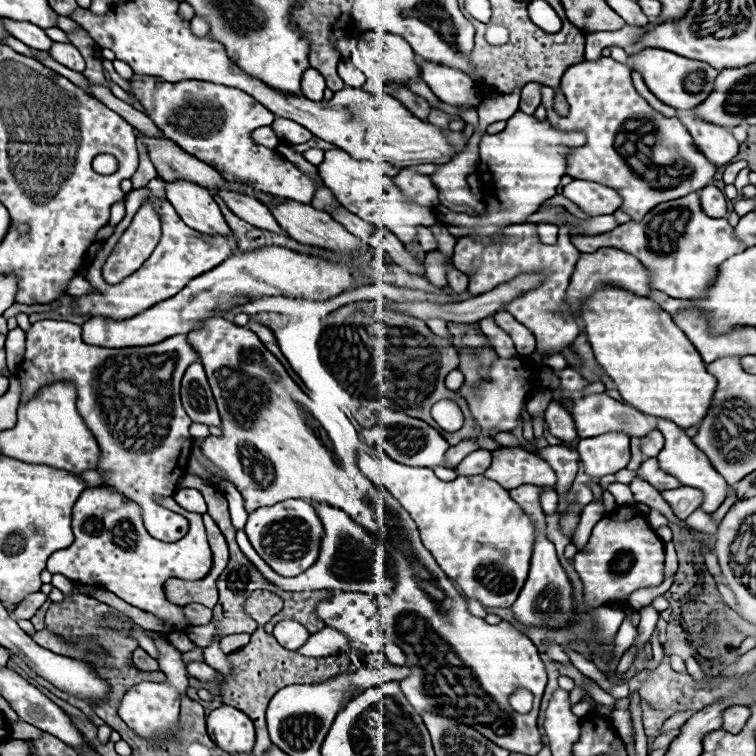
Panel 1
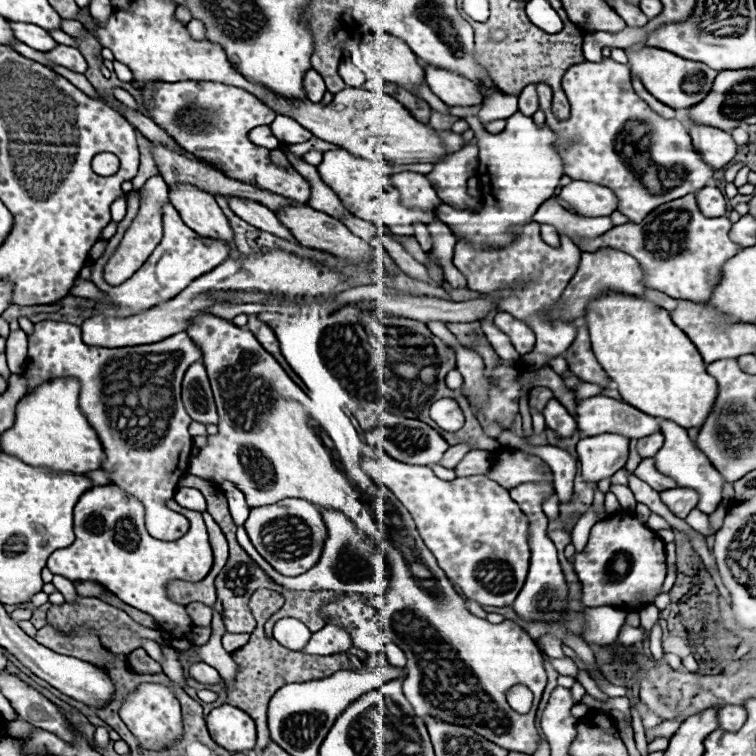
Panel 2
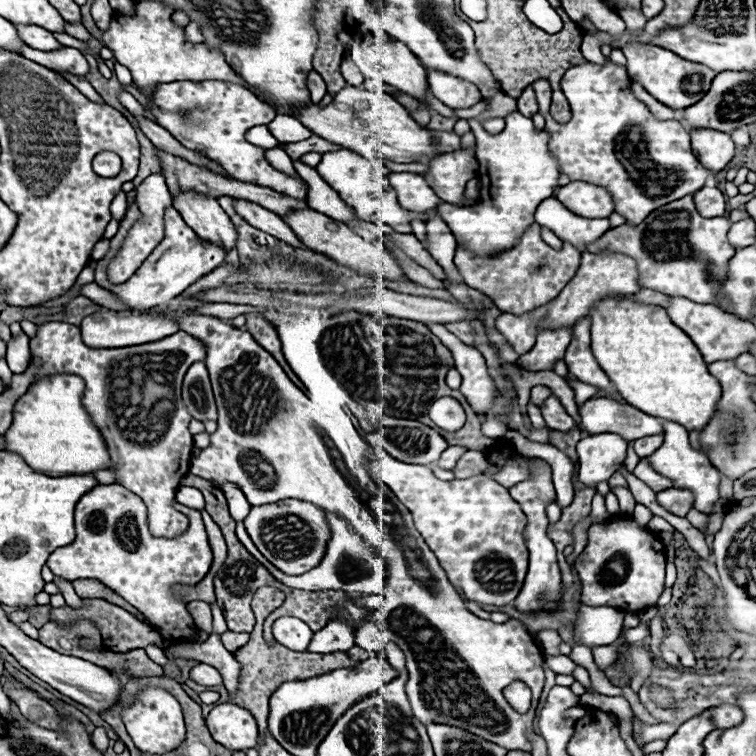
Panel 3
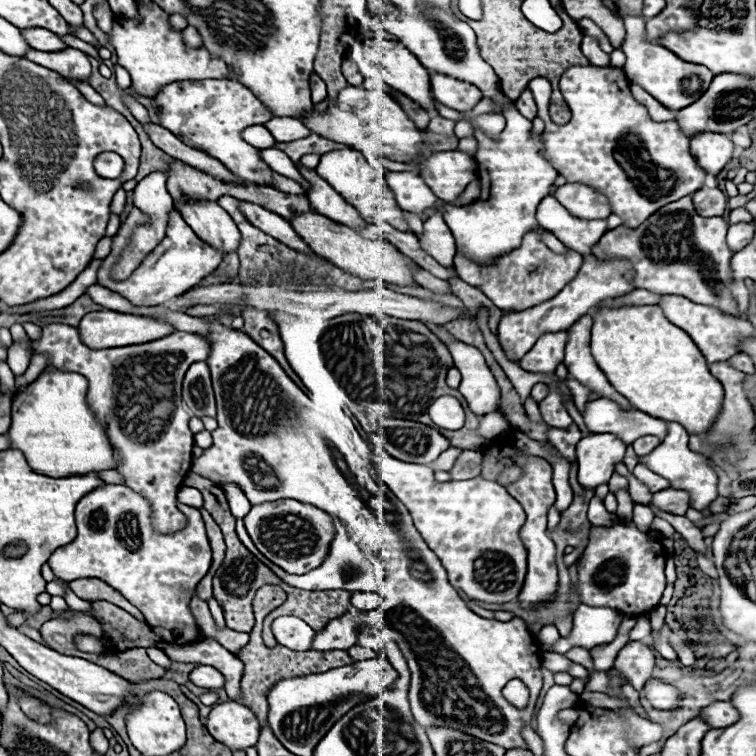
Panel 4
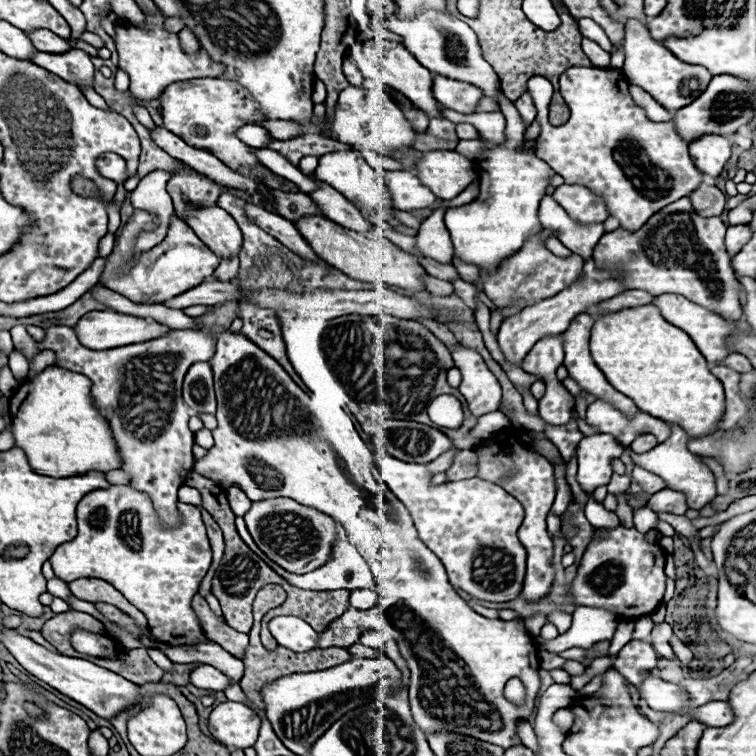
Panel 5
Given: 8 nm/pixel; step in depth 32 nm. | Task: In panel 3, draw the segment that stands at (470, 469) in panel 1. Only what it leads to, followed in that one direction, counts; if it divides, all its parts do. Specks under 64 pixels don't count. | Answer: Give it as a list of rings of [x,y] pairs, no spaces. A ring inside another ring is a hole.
[[[468,450],[462,460],[458,460],[456,468],[452,470],[456,478],[470,478],[470,476],[478,476],[484,474],[486,470],[486,452],[484,450]]]

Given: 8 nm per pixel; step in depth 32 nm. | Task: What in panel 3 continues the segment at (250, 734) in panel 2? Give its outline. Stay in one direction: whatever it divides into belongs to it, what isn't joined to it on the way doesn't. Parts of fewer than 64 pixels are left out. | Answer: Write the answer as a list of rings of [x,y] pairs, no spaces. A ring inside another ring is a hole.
[[[236,704],[216,706],[206,718],[206,726],[212,738],[232,752],[246,752],[258,744],[256,720]]]

